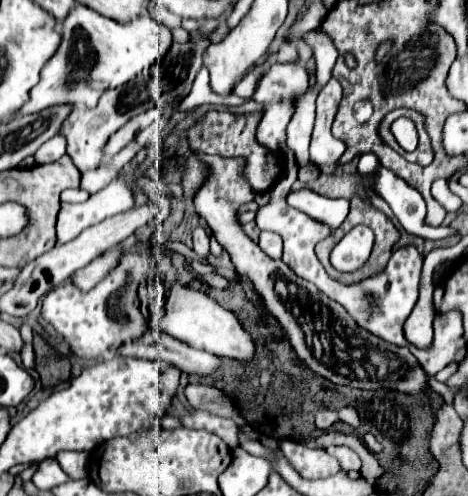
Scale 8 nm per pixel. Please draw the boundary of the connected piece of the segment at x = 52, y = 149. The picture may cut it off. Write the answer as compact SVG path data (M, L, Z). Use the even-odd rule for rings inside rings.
M56 135L50 141L46 141L38 151L36 151L36 163L50 163L56 161L66 153L66 137Z

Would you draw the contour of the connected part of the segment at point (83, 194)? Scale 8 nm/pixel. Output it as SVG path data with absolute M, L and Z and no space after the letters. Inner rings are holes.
M68 189L62 193L62 201L68 201L68 203L80 203L80 201L86 201L88 197L90 195L84 189Z

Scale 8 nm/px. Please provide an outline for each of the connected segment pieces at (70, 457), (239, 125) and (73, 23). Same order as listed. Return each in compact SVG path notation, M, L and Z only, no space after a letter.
M60 451L56 455L56 461L60 467L70 475L70 479L84 479L86 477L86 465L88 465L88 453L72 453L72 451Z
M208 111L192 129L188 129L188 145L190 149L220 155L220 157L244 157L246 165L242 171L242 177L250 183L252 193L264 193L268 191L282 175L284 175L284 159L270 151L268 147L260 145L254 137L256 127L260 123L262 111L256 113L228 113L228 111Z
M78 3L76 9L72 9L72 13L68 13L62 21L62 43L58 53L46 63L38 85L28 93L28 105L24 105L24 109L16 115L38 113L58 103L94 107L106 89L114 89L154 65L170 49L170 45L170 31L150 15L118 23Z

